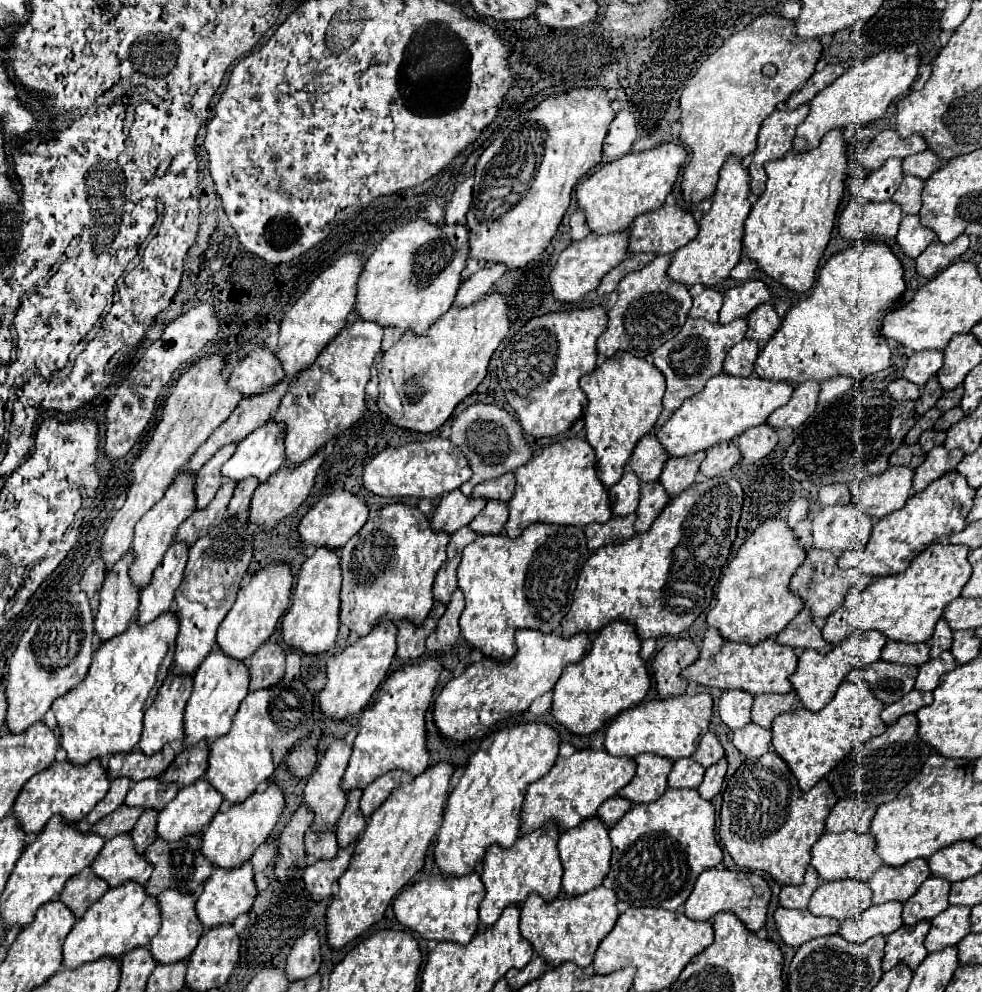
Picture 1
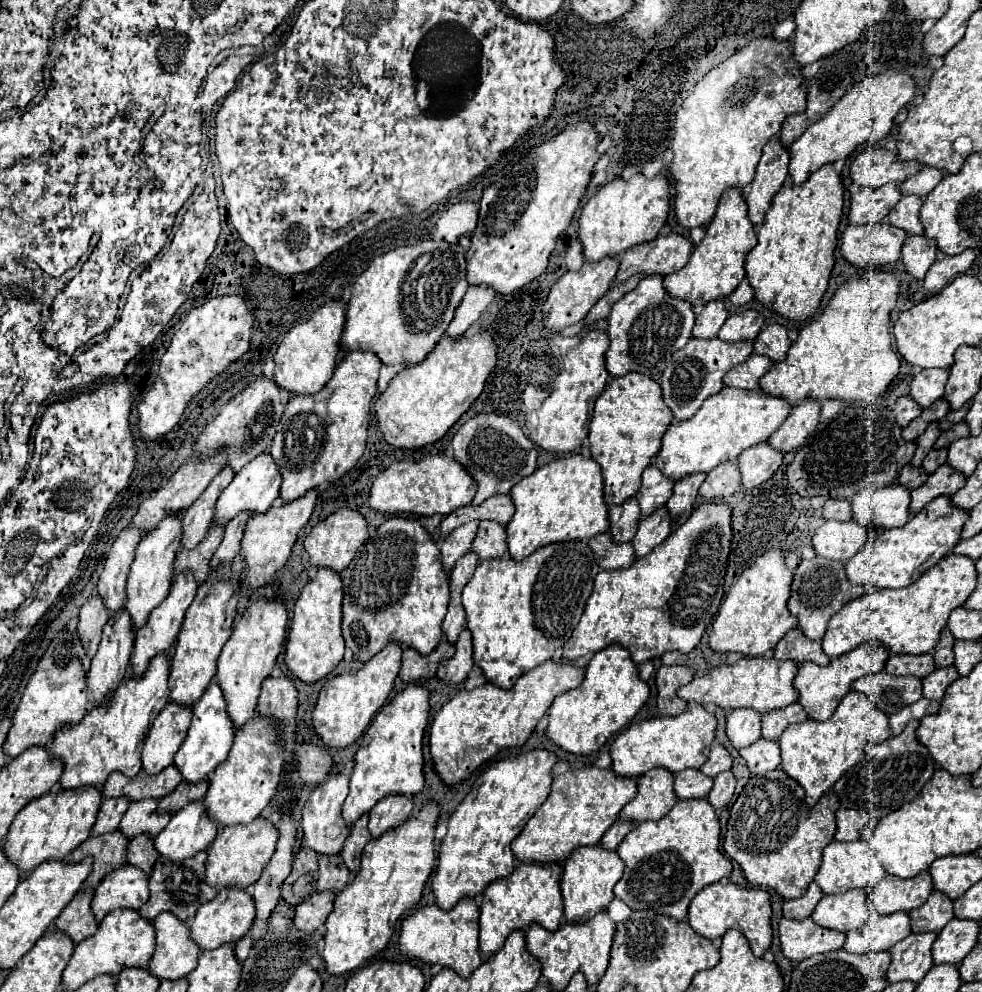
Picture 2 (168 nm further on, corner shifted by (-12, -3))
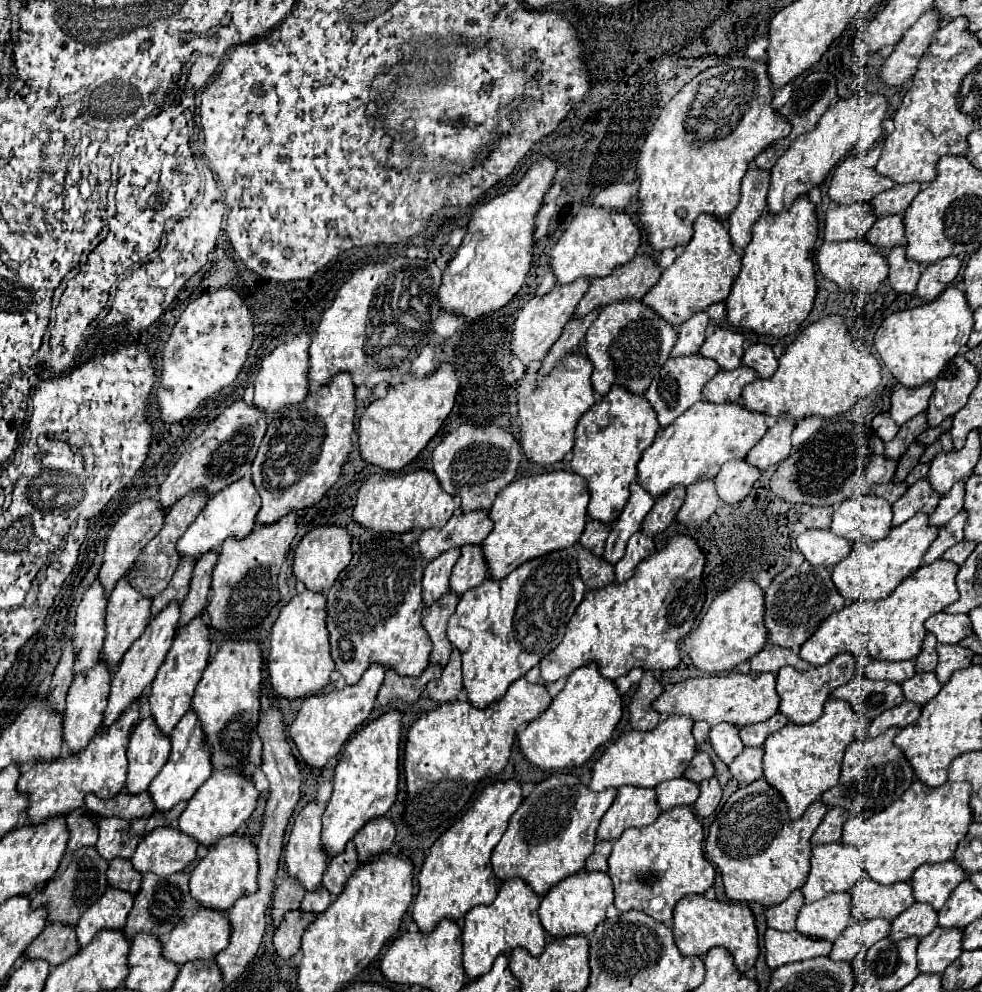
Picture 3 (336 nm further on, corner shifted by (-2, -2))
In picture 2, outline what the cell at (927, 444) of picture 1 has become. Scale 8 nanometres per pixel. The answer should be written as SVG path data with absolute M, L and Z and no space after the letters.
M932 448L928 454L926 454L926 458L924 458L924 462L922 462L922 468L928 472L928 474L932 474L940 464L944 464L946 462L946 456L948 456L948 450L946 448Z

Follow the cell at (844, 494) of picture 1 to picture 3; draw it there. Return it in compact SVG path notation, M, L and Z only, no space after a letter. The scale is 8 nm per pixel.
M812 507L806 515L800 517L800 523L804 523L806 529L828 529L830 517L832 517L830 507Z

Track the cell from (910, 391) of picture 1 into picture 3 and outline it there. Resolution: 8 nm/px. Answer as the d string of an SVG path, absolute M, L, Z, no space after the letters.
M882 413L882 415L874 417L872 429L876 431L876 435L878 435L884 443L888 443L890 439L894 439L894 435L898 433L898 425L888 417L888 413Z

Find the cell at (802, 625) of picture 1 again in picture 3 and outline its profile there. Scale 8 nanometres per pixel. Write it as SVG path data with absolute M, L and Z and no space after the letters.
M766 643L762 647L762 651L750 659L750 669L752 671L770 671L774 675L784 665L790 665L798 671L810 669L810 665L806 661L802 661L796 651L786 651L782 647L774 647L772 643Z

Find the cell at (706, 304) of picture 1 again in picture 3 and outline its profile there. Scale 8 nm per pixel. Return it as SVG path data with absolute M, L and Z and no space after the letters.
M702 311L694 317L690 317L682 327L678 329L678 341L672 347L670 357L682 357L682 355L694 355L700 351L700 345L704 343L706 337L706 327L708 327L708 315Z

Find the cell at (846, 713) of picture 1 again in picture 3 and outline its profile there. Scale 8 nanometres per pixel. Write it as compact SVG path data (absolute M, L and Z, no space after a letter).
M828 699L824 713L810 725L788 723L782 731L770 735L764 743L764 779L780 791L788 805L790 819L800 819L810 803L820 799L824 791L834 787L840 779L840 765L846 747L854 741L866 739L866 727L870 721L862 721L850 711L848 703Z

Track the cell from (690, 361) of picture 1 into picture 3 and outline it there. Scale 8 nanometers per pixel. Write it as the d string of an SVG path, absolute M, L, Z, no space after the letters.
M700 355L682 357L682 359L668 359L664 363L664 367L660 369L660 373L656 375L656 379L650 383L648 391L644 393L644 397L648 399L648 403L656 411L656 417L658 417L660 427L662 429L668 427L678 415L682 415L688 407L692 407L694 403L698 403L702 399L704 385L716 373L718 373L718 365L712 359L702 359Z

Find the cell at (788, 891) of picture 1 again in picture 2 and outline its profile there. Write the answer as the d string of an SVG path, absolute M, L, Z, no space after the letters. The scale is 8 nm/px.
M812 882L812 884L808 886L808 890L806 890L804 896L794 898L794 900L784 900L782 912L784 912L786 918L794 918L794 920L808 918L808 916L814 912L814 908L816 908L816 904L820 902L822 896L824 896L824 894L822 894L820 886L818 886L816 882Z

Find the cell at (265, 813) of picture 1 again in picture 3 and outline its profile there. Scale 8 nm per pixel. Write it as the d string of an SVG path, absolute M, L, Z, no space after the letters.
M232 835L230 839L222 839L218 847L210 847L208 855L198 861L196 869L190 875L190 895L206 909L216 909L216 911L228 911L240 897L252 895L258 891L258 855L256 855L256 845L248 837Z

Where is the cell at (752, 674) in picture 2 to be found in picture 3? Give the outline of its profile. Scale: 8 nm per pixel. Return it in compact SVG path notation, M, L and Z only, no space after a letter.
M736 671L724 675L708 675L686 679L676 683L670 691L666 689L654 703L654 711L660 715L688 715L692 721L706 721L710 727L718 723L730 723L738 729L770 719L778 711L778 693L776 693L776 677L770 673L746 673L740 675Z

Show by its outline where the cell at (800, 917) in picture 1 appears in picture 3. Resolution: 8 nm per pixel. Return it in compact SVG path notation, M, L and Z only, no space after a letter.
M768 929L764 935L764 949L766 949L764 953L766 965L774 971L786 963L826 957L832 951L832 943L804 937L798 931L780 933L780 931Z

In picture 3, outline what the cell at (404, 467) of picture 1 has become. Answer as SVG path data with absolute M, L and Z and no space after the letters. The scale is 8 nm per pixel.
M414 471L408 475L372 475L358 491L354 521L376 533L408 533L414 529L442 527L456 511L460 503L452 495L446 495L430 471Z

